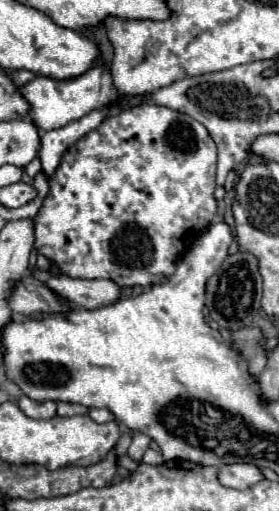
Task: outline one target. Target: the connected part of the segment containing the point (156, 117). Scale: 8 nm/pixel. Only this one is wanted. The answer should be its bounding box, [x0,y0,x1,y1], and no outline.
[35,104,217,288]

